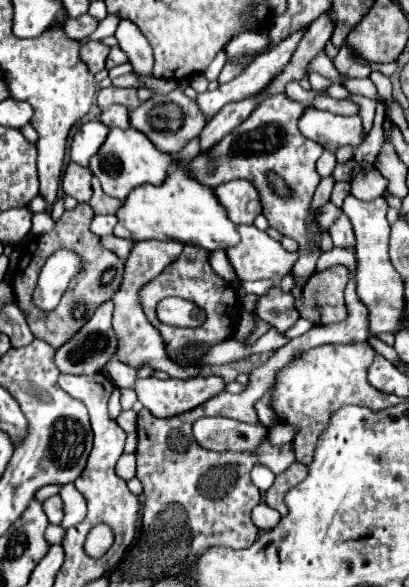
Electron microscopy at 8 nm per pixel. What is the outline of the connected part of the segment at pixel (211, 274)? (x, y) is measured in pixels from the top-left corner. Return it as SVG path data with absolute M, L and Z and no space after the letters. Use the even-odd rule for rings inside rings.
M185 245L183 247L183 253L179 255L179 259L175 263L171 263L159 277L155 277L155 281L151 281L149 285L143 287L143 293L141 293L141 301L143 301L143 311L155 328L161 333L161 337L165 339L167 343L167 353L171 355L171 359L181 365L181 367L187 367L187 365L193 365L209 347L213 347L215 343L221 343L229 337L233 337L233 329L235 329L235 323L239 319L239 299L237 299L237 293L233 289L231 283L223 281L209 265L207 261L207 251L205 249L199 249L195 245ZM165 297L181 297L181 299L187 299L187 301L193 301L197 303L201 309L205 309L206 318L202 326L195 328L181 328L167 324L163 324L157 319L155 315L155 305L165 299ZM189 343L203 343L201 349L195 349L195 351L185 351L185 353L179 353L181 347L189 345Z

